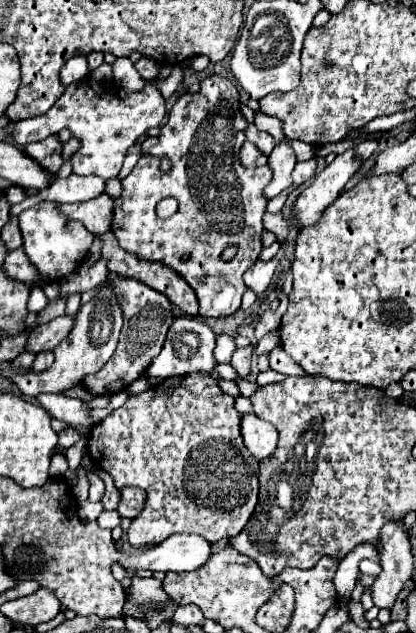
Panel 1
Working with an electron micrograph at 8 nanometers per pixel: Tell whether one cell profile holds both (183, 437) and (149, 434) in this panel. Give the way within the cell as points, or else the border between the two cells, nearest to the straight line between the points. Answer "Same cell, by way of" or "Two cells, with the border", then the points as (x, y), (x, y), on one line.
Same cell, by way of (182, 444), (161, 441)

